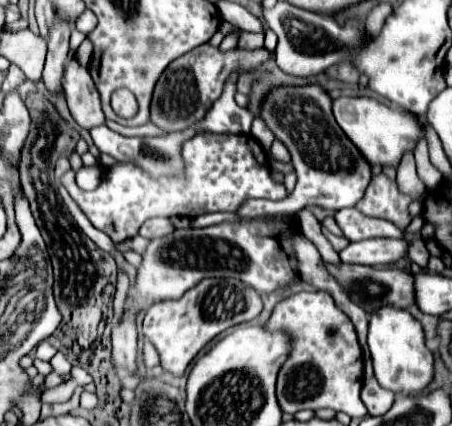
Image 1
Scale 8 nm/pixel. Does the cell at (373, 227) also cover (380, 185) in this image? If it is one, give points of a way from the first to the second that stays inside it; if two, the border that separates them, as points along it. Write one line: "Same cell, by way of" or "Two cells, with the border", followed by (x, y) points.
Two cells, with the border (355, 207), (364, 215), (390, 220), (395, 226), (404, 231)

